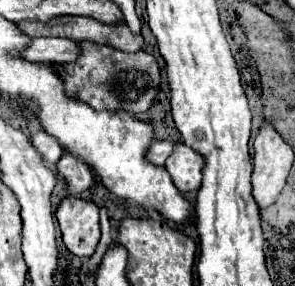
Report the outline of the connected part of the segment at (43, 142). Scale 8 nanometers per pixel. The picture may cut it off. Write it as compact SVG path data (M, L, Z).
M37 130L33 136L31 136L31 142L33 146L43 154L43 158L55 166L59 162L59 158L63 156L63 146L49 134L45 134L45 130Z

